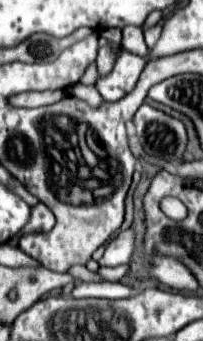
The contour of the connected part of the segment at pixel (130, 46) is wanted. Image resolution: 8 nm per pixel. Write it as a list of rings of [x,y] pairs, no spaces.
[[[125,26],[123,28],[123,46],[125,50],[145,56],[147,54],[147,44],[143,40],[143,30],[137,26]]]

